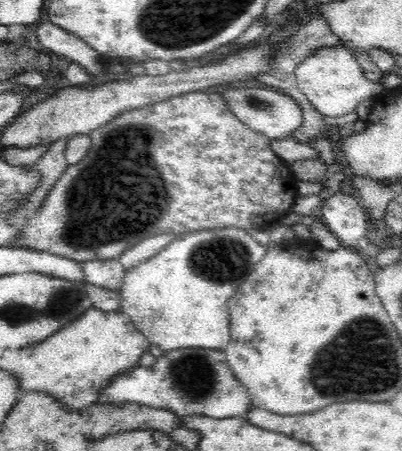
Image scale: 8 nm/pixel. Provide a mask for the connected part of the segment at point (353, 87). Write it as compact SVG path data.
M342 45L315 49L297 67L295 73L297 86L307 96L312 106L321 115L327 115L327 117L341 117L356 111L361 101L381 94L385 90L379 83L373 83L365 78L357 57Z

